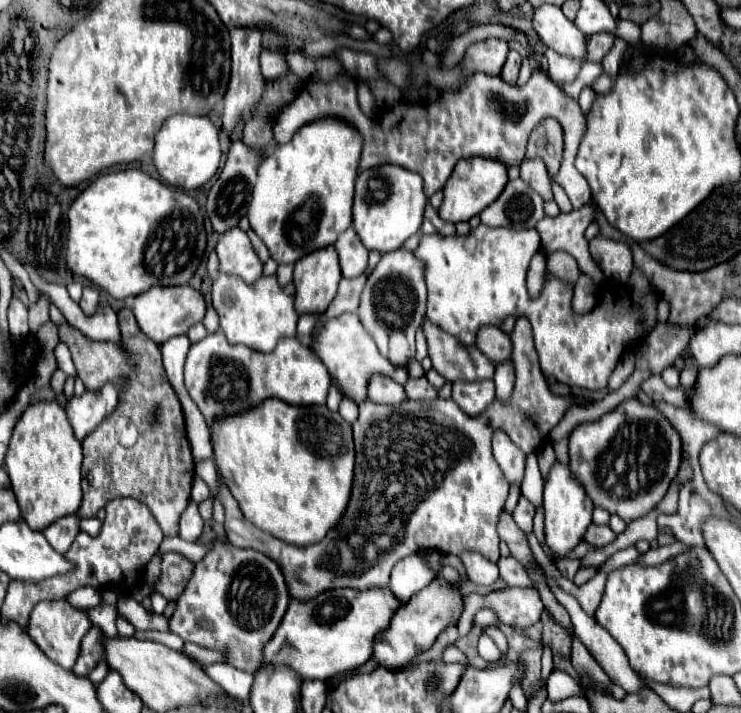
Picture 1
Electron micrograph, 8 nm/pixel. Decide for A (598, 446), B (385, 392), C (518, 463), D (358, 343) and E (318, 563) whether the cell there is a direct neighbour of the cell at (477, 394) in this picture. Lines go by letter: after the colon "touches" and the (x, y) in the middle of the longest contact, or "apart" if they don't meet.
A: apart
B: apart
C: apart
D: apart
E: touches (466, 413)

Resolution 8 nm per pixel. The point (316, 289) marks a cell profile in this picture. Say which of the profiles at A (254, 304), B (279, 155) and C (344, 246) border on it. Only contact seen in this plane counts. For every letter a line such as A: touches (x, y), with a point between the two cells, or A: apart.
A: touches (293, 299)
B: touches (311, 253)
C: touches (337, 262)

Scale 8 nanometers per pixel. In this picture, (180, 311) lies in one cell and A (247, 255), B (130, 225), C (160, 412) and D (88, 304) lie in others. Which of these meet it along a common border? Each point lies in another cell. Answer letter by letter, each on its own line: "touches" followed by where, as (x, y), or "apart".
A: apart
B: touches (158, 285)
C: touches (139, 327)
D: apart

